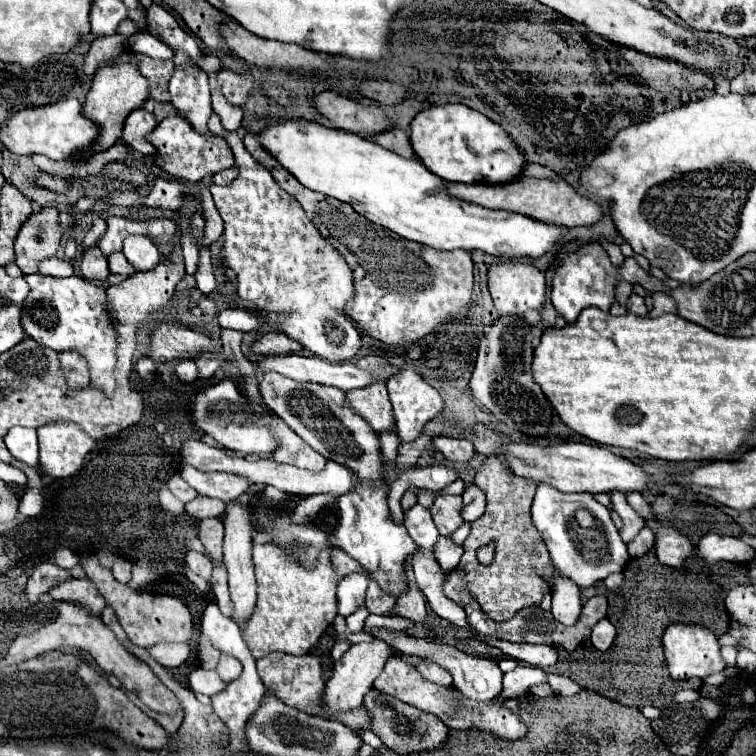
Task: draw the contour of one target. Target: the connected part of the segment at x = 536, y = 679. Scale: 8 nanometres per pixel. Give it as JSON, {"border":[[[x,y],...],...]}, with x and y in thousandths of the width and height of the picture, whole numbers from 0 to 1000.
{"border":[[[685,880],[680,888],[667,890],[667,909],[664,909],[664,922],[690,922],[693,917],[698,917],[698,909],[709,906],[709,903],[720,903],[722,901],[722,890],[712,882],[701,882],[701,880]]]}

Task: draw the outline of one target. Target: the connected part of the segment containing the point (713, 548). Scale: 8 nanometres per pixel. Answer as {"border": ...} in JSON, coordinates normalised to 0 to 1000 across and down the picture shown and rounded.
{"border":[[[947,705],[931,708],[921,718],[921,734],[934,747],[950,742],[968,742],[968,745],[989,745],[997,737],[997,726],[979,716],[976,710],[958,710]]]}

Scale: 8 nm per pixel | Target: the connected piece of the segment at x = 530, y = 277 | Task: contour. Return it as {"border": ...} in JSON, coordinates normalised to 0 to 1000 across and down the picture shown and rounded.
{"border":[[[659,345],[646,356],[646,382],[661,417],[693,417],[698,409],[717,409],[722,374],[704,348]]]}

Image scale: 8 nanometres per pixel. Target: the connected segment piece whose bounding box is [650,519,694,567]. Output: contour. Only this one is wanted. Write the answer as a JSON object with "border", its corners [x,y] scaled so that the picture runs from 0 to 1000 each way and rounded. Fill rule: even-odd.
{"border":[[[868,687],[860,689],[860,697],[868,705],[870,742],[886,750],[902,750],[905,739],[918,729],[918,721],[910,716],[910,710],[905,710],[889,697],[873,694]]]}

